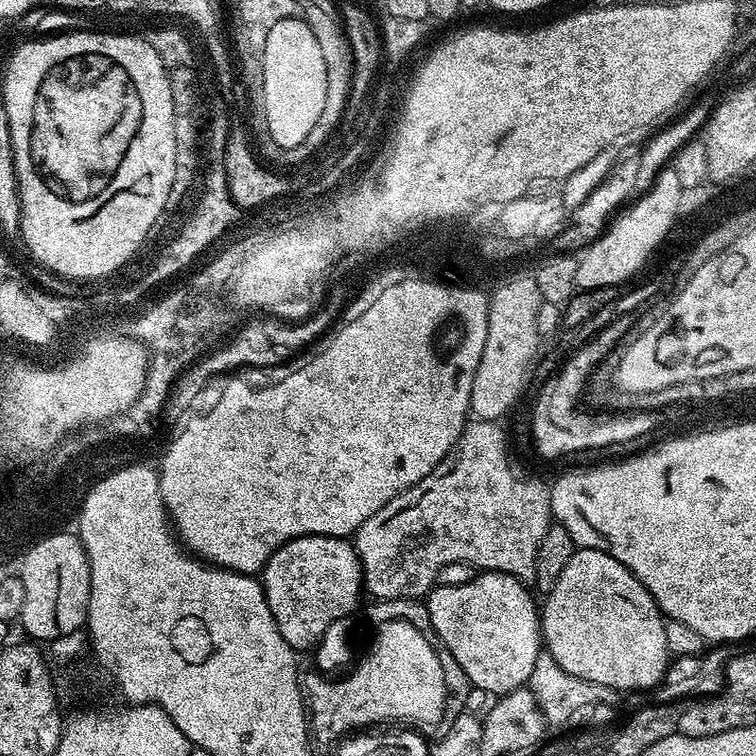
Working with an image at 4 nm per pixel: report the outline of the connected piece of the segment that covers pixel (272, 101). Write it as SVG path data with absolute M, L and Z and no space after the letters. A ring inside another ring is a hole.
M291 16L270 26L264 51L262 109L264 108L264 120L268 123L268 132L272 135L273 142L280 148L296 150L306 134L310 134L314 122L318 122L322 106L326 106L326 65L322 62L322 50L318 46L318 38L314 38L314 30L310 30L310 26L300 16Z

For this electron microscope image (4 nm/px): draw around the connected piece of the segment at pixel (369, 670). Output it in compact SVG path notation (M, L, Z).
M387 620L375 632L372 649L365 654L364 661L361 664L359 661L343 678L333 679L336 680L333 684L327 684L324 681L327 679L320 674L303 677L302 688L306 693L306 708L310 713L310 728L315 739L316 736L320 740L332 740L335 736L340 738L353 730L360 730L358 728L363 724L380 724L383 720L404 720L405 725L412 726L415 719L434 722L438 718L445 692L445 678L441 662L434 654L434 646L430 646L430 642L426 642L426 638L422 638L422 634L418 634L418 630L414 630L414 626L405 620Z

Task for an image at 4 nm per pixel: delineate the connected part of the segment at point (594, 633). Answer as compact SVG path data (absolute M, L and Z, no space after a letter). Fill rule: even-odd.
M577 548L566 562L566 570L558 574L558 582L543 597L540 614L540 630L543 647L574 678L586 678L598 682L598 686L610 686L621 694L639 693L642 688L655 689L668 671L670 657L666 646L666 617L654 602L650 590L618 562L602 550Z

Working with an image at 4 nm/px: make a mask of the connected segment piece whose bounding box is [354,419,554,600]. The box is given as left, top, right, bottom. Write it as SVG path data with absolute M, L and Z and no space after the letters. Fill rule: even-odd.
M473 419L471 422L465 423L462 434L454 442L452 451L444 457L437 468L430 470L430 474L426 474L426 478L422 478L422 482L410 486L405 492L398 494L390 502L386 502L386 506L382 506L382 510L378 510L378 514L370 514L370 518L366 518L366 522L362 522L362 526L354 534L354 547L360 559L362 574L364 575L364 587L367 595L370 594L369 597L377 600L427 597L436 584L438 570L442 570L442 566L448 566L450 562L466 562L471 564L473 569L485 572L505 572L514 578L518 578L526 585L531 585L535 581L534 562L538 556L538 546L542 544L542 537L546 534L548 527L554 523L552 493L549 485L543 484L538 477L523 476L518 469L512 468L511 462L508 461L508 440L504 437L504 432L499 428L500 426L495 420Z

